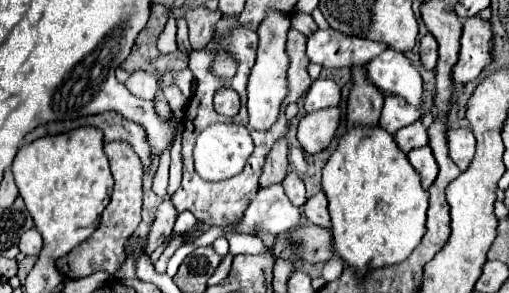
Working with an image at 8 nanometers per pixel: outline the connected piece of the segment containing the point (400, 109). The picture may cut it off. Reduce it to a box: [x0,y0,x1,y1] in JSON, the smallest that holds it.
[381,96,421,134]

